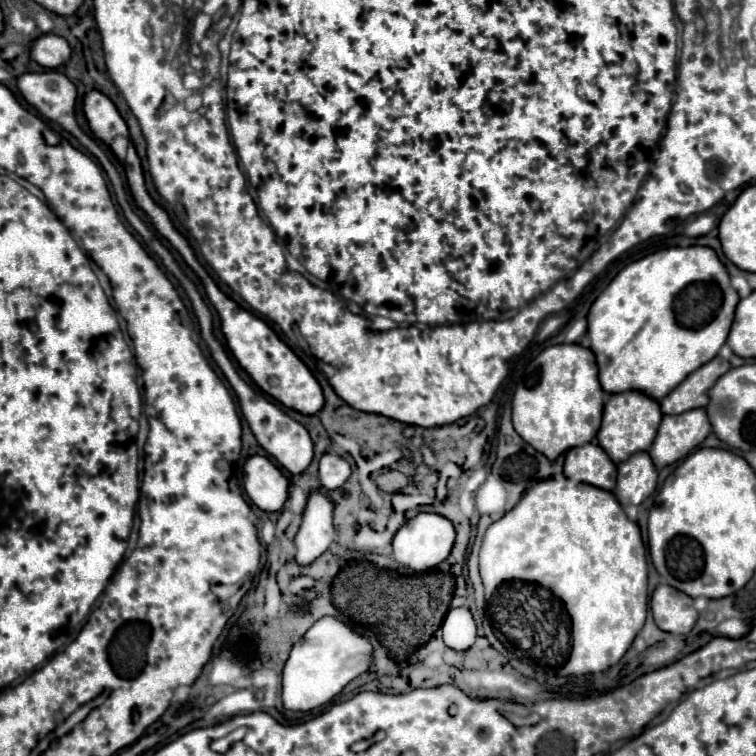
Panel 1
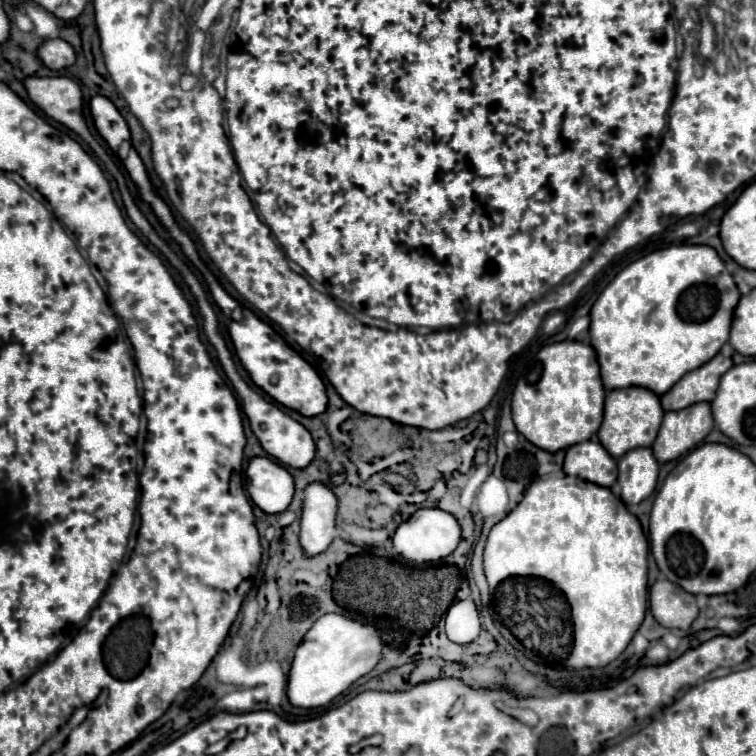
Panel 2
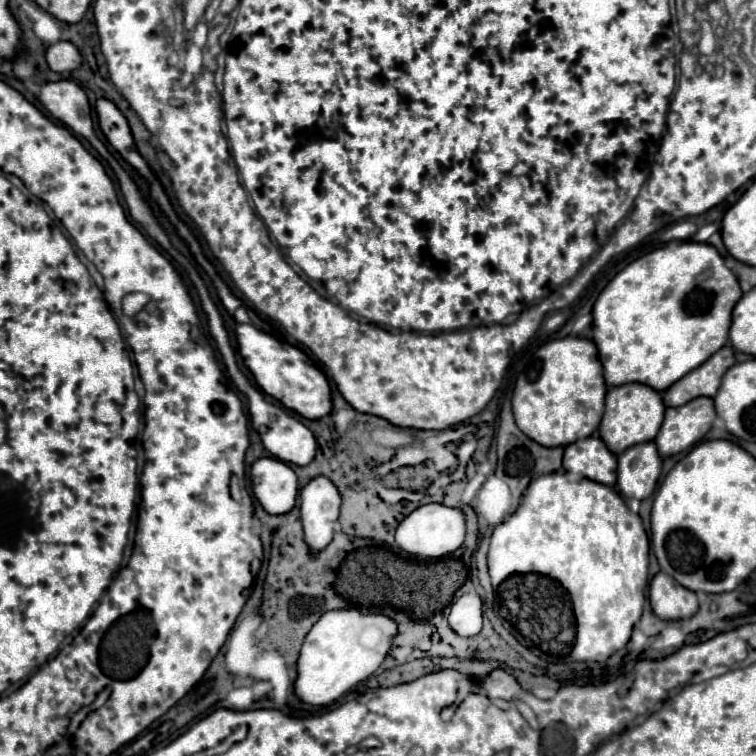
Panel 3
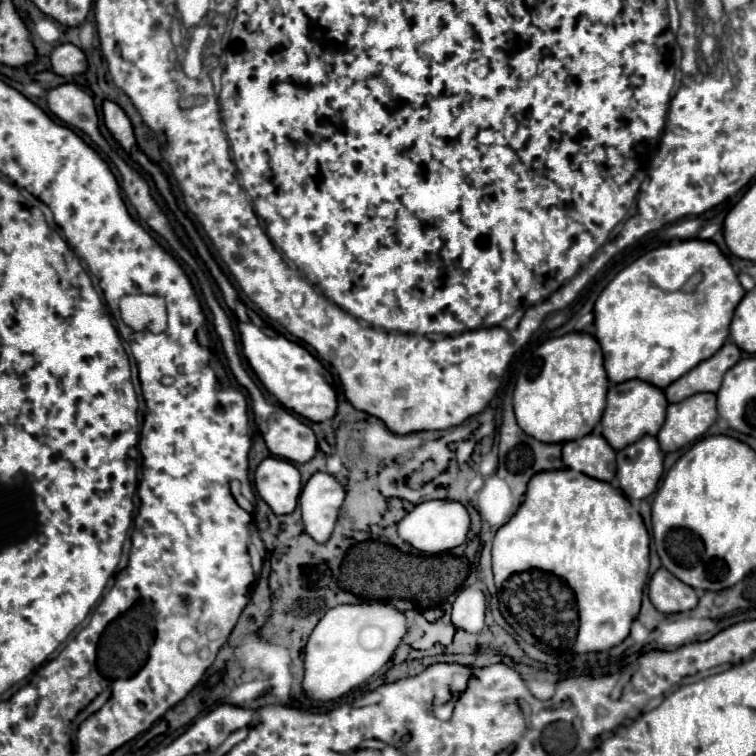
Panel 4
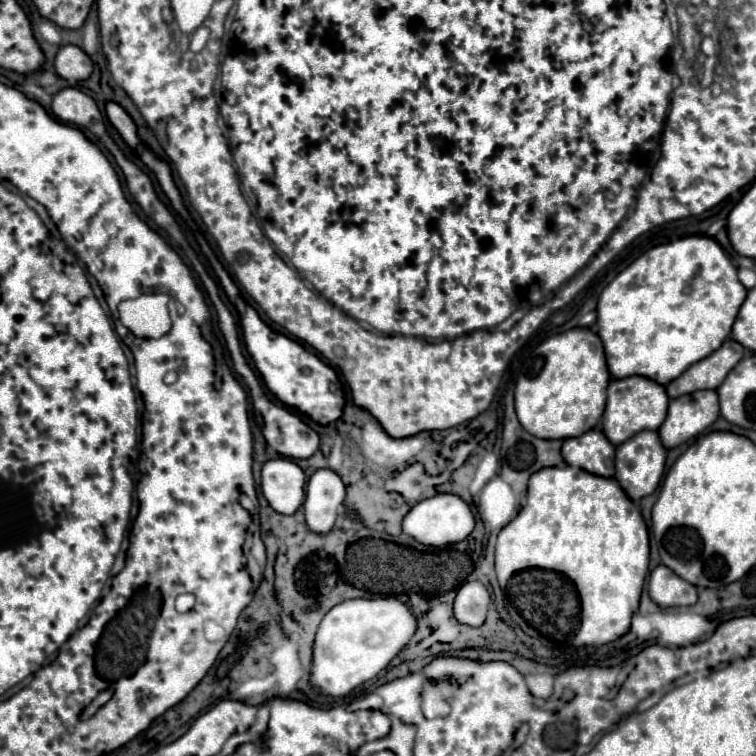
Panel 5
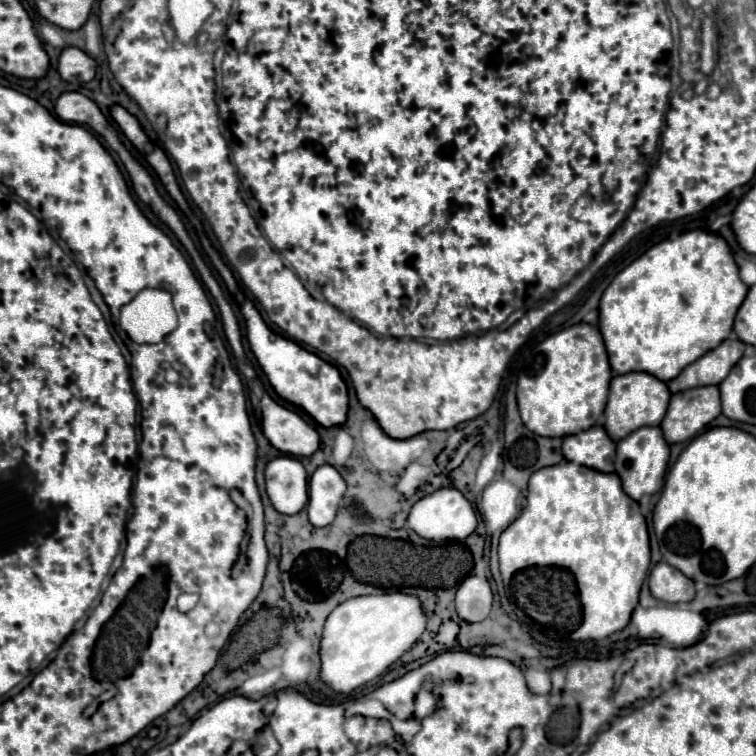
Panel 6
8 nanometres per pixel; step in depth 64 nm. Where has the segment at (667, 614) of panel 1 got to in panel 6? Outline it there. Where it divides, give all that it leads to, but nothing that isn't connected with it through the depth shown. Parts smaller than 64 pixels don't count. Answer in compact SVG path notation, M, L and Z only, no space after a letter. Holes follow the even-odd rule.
M658 562L652 568L648 586L650 586L652 596L666 604L690 602L690 600L694 600L694 594L696 594L694 582L688 580L680 570L672 568L670 564L664 564L664 562Z

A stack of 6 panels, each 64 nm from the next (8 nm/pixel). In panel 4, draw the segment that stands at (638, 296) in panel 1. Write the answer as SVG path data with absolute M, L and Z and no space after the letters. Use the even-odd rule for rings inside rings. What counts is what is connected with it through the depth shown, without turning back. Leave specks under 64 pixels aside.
M674 240L672 244L654 248L626 266L602 290L594 304L596 340L604 352L604 368L612 384L624 380L644 380L664 390L668 384L684 376L702 360L708 360L728 340L732 314L744 296L736 272L714 242L706 240Z

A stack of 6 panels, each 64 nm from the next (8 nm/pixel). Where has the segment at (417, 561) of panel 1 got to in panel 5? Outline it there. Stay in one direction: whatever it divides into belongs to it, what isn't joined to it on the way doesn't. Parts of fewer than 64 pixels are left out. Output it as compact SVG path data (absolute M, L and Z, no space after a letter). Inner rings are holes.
M438 494L438 496L426 498L418 502L402 520L404 534L408 534L410 538L414 538L424 546L434 546L434 548L462 542L472 532L472 528L474 528L474 516L468 504L454 494Z

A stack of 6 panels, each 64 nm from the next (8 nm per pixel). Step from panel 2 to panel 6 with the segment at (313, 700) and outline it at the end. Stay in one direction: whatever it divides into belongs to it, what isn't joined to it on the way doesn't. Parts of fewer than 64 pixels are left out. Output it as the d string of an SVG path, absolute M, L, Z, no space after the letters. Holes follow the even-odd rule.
M402 592L358 596L338 604L330 612L322 630L320 680L338 694L348 694L354 688L374 680L414 646L426 630L426 620L428 618L422 612L420 600Z

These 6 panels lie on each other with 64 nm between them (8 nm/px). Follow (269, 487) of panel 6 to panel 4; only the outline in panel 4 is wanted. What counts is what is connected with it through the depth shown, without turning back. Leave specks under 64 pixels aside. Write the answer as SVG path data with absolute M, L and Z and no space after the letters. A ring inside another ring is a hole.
M264 458L254 472L254 484L260 498L274 514L290 514L296 508L302 482L300 472L292 462L282 458Z

